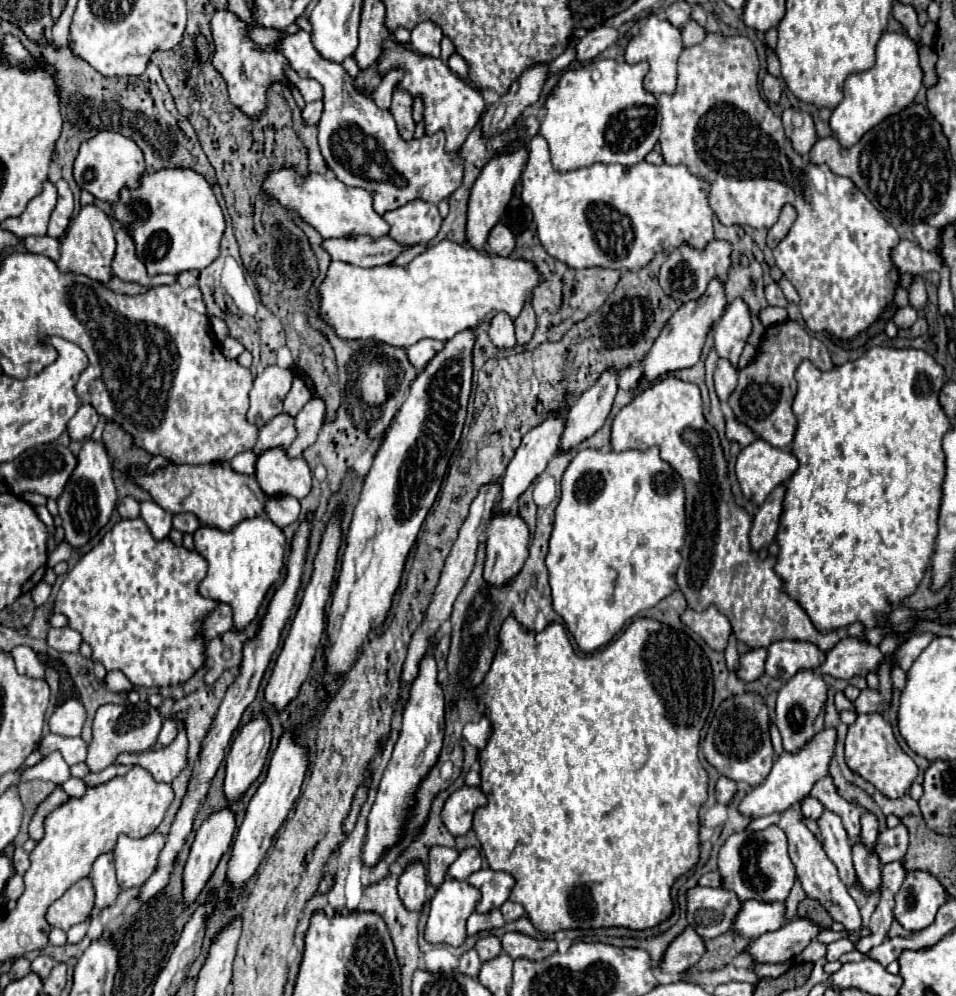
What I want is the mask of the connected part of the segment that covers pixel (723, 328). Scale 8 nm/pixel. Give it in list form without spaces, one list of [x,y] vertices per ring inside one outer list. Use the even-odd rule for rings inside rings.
[[[734,299],[716,327],[714,347],[718,351],[718,357],[726,357],[736,365],[750,333],[752,333],[752,321],[748,305],[742,299]]]

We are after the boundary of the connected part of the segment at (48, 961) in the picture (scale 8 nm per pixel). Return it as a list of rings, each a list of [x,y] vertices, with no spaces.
[[[40,955],[40,957],[36,957],[36,959],[32,961],[34,973],[38,973],[42,979],[48,977],[48,973],[50,973],[50,969],[52,969],[54,965],[56,965],[56,961],[54,961],[52,957],[48,957],[48,955]]]

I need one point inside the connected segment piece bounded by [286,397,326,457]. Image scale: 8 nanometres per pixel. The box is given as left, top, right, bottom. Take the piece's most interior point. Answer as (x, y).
(308, 422)

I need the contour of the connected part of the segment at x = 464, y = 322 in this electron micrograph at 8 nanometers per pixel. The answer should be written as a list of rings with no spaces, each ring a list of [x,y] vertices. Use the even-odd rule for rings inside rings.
[[[440,241],[438,245],[434,247],[428,247],[426,253],[414,257],[408,265],[404,267],[398,267],[398,265],[378,265],[378,267],[356,267],[356,265],[350,265],[350,263],[344,263],[344,261],[332,261],[328,271],[326,271],[326,277],[324,281],[320,283],[318,287],[318,297],[320,297],[320,317],[326,317],[326,321],[330,321],[330,325],[334,325],[334,331],[338,333],[338,337],[346,337],[346,339],[376,339],[376,341],[382,341],[382,343],[388,343],[388,345],[394,345],[394,347],[410,347],[414,343],[418,343],[420,339],[438,339],[438,341],[448,341],[450,337],[454,337],[456,333],[468,329],[468,327],[478,327],[478,325],[484,325],[484,323],[490,323],[490,319],[498,313],[498,311],[506,311],[512,319],[518,317],[518,313],[522,311],[522,305],[526,299],[530,299],[532,295],[532,289],[540,283],[540,275],[538,271],[534,269],[532,263],[528,261],[516,261],[516,259],[508,259],[508,257],[498,257],[498,255],[488,255],[488,253],[482,253],[482,251],[476,251],[474,247],[470,245],[458,245],[454,241]]]

